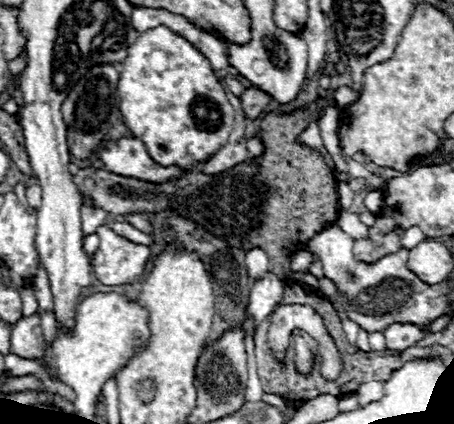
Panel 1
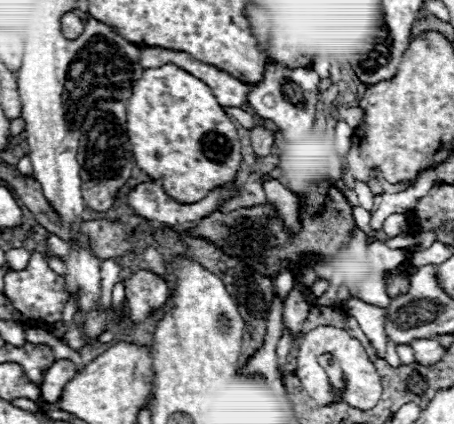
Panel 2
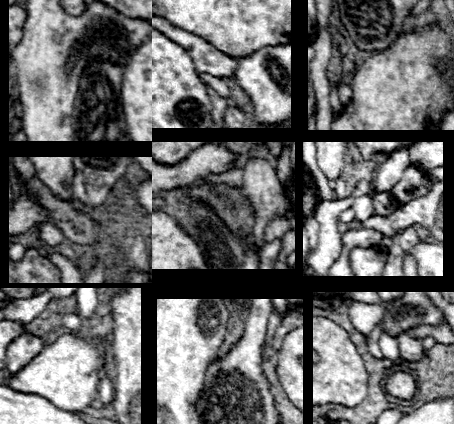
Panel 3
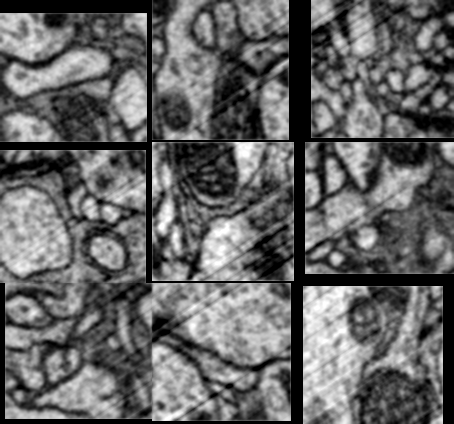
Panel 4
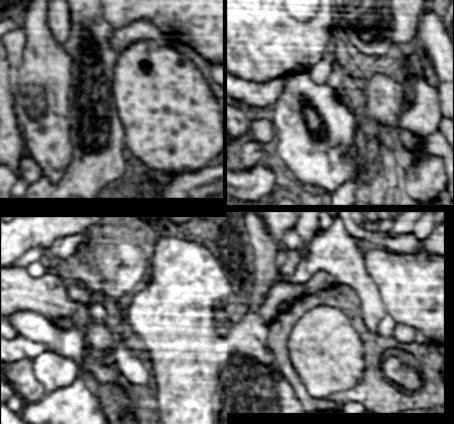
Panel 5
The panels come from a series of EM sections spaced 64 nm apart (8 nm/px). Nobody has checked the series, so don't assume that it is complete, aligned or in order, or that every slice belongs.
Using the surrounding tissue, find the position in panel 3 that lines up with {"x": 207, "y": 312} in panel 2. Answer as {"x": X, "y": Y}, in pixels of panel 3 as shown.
{"x": 191, "y": 308}

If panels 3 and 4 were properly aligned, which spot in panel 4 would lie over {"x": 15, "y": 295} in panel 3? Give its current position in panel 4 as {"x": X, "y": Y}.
{"x": 51, "y": 312}

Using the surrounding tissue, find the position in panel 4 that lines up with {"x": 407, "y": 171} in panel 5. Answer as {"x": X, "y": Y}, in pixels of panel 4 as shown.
{"x": 416, "y": 32}

